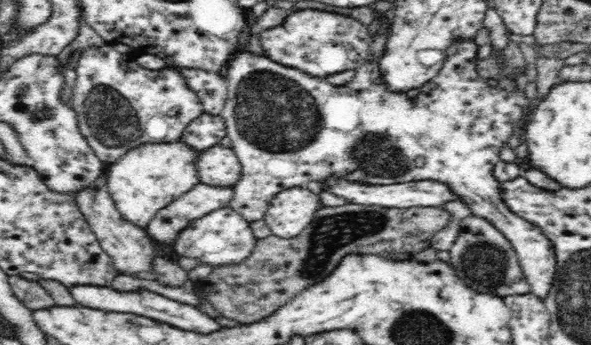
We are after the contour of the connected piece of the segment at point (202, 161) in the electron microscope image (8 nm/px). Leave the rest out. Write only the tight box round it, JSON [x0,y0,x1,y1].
[196,144,241,187]

